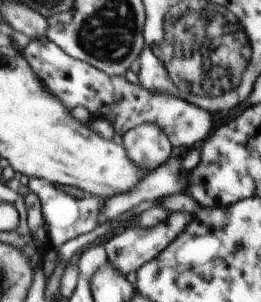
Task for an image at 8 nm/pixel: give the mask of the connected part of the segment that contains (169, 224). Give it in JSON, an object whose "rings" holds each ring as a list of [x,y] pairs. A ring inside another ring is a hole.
{"rings":[[[168,211],[167,218],[151,228],[117,227],[113,236],[103,244],[107,261],[120,273],[126,275],[129,271],[137,271],[140,266],[154,260],[163,249],[179,237],[193,221],[193,215],[188,212]]]}

